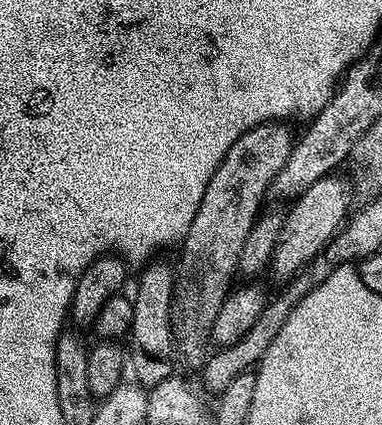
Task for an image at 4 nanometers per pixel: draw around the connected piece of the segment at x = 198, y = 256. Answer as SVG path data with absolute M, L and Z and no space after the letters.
M283 123L258 125L245 131L245 135L229 147L217 171L213 171L201 207L197 207L197 215L181 242L183 258L177 268L171 327L181 342L182 360L184 357L191 365L198 366L204 360L203 340L208 340L218 311L233 289L231 280L237 277L241 247L245 247L245 238L264 208L263 200L268 200L273 179L291 157L296 138L291 137L287 127Z

